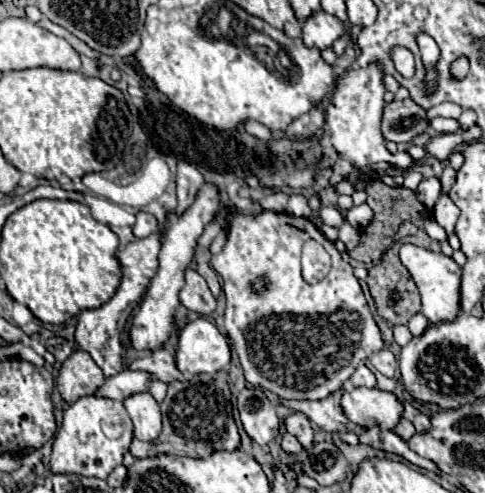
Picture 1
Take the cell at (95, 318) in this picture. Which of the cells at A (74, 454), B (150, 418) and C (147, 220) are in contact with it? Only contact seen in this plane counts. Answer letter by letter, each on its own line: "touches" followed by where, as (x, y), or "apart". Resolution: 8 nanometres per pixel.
A: apart
B: apart
C: touches (149, 235)

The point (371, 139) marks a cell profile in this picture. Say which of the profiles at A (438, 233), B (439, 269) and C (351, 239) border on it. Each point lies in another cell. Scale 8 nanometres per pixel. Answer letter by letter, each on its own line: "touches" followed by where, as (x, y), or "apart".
A: apart
B: apart
C: apart

